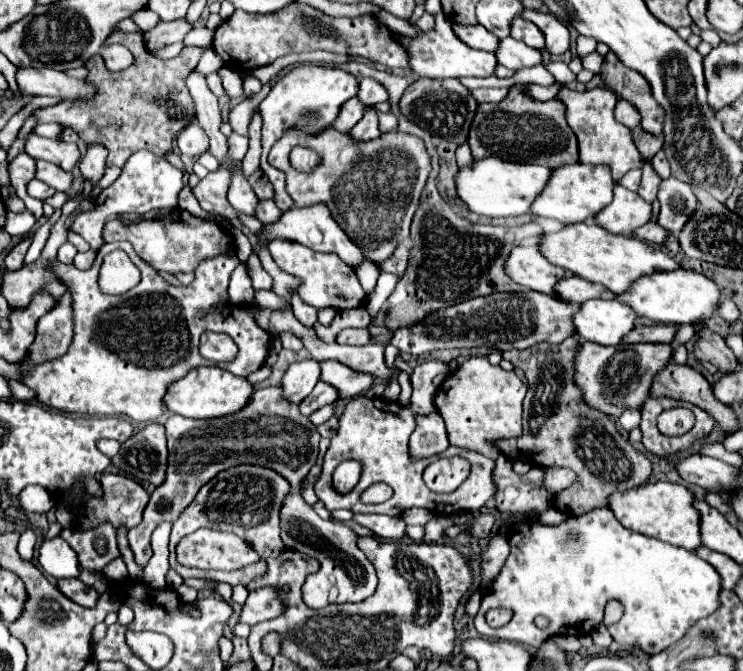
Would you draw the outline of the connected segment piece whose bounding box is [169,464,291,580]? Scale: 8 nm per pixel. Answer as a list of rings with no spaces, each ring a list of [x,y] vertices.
[[[241,464],[241,466],[227,468],[227,470],[219,472],[219,476],[209,480],[197,492],[195,500],[183,510],[179,520],[173,524],[171,544],[169,544],[171,568],[175,568],[183,578],[197,576],[197,578],[213,578],[215,580],[215,572],[181,566],[175,558],[177,542],[185,534],[191,534],[203,526],[211,526],[215,530],[239,534],[243,540],[247,540],[247,544],[251,544],[255,548],[255,552],[259,556],[263,556],[263,554],[265,554],[265,558],[279,556],[285,550],[285,544],[281,540],[281,526],[279,526],[279,502],[285,500],[287,492],[291,492],[291,486],[287,484],[287,480],[283,476],[279,476],[279,472],[275,472],[271,468]]]

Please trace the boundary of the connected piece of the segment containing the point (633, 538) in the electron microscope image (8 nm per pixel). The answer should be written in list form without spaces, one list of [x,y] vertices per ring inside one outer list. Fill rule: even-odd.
[[[599,508],[583,516],[569,516],[567,522],[559,526],[543,526],[531,520],[515,524],[509,532],[509,544],[511,554],[501,574],[495,578],[491,592],[485,592],[481,608],[475,616],[475,628],[483,638],[511,640],[539,648],[553,634],[585,636],[593,630],[597,622],[603,620],[605,604],[609,600],[619,600],[623,604],[623,616],[619,622],[609,626],[613,640],[621,646],[639,646],[647,654],[657,654],[663,648],[675,644],[699,618],[705,618],[719,608],[721,576],[709,562],[701,560],[697,554],[685,548],[663,544],[661,540],[627,530],[619,524],[619,520],[609,508]],[[491,608],[513,610],[513,620],[497,630],[487,626],[485,612]],[[537,616],[547,616],[549,628],[537,628]]]

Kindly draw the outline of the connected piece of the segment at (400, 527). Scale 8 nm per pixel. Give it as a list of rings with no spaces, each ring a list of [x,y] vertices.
[[[355,514],[355,522],[369,528],[379,538],[401,540],[405,538],[405,522],[399,516],[383,516],[383,514]]]

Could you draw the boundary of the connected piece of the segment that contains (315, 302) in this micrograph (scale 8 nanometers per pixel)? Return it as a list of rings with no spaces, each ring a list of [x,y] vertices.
[[[271,240],[269,242],[269,252],[271,252],[273,260],[285,272],[291,272],[293,276],[303,280],[303,286],[299,288],[299,298],[305,304],[311,304],[315,308],[333,306],[337,310],[349,310],[349,308],[363,306],[365,292],[363,292],[353,268],[347,266],[339,256],[315,252],[315,250],[307,248],[307,246],[291,242],[291,240]]]

